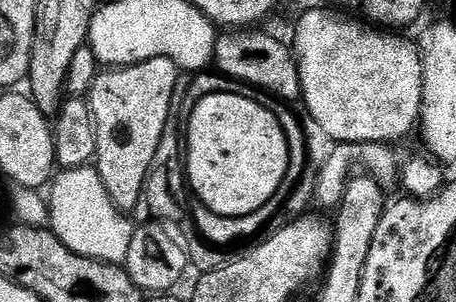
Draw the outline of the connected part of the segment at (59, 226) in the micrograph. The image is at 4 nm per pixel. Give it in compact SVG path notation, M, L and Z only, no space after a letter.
M94 167L62 170L62 172L50 182L49 190L50 189L49 228L51 232L57 235L57 239L61 239L61 243L65 243L65 247L69 247L69 251L73 251L77 255L85 255L89 259L108 261L111 265L126 262L127 256L129 255L129 243L133 243L136 226L134 224L131 225L130 219L127 218L130 216L128 216L124 210L115 206L113 199L109 199L109 195L105 191L105 183L101 183L99 172L96 171Z

